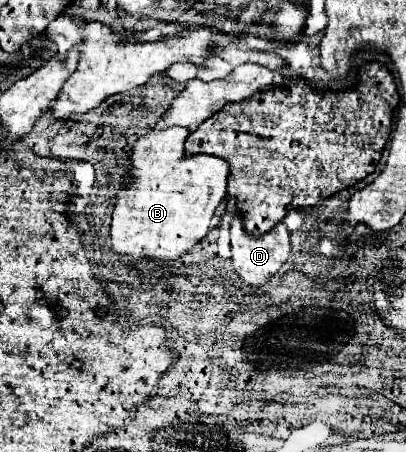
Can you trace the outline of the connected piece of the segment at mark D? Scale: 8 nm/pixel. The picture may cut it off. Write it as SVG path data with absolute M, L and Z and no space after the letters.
M237 210L233 214L233 222L231 222L231 252L233 252L233 266L235 266L241 282L245 286L257 288L257 286L265 284L271 276L275 276L287 262L289 252L291 252L291 234L289 234L285 222L281 222L275 228L271 228L269 232L265 232L265 236L249 236L249 232L245 232L245 226L243 226L243 216Z

